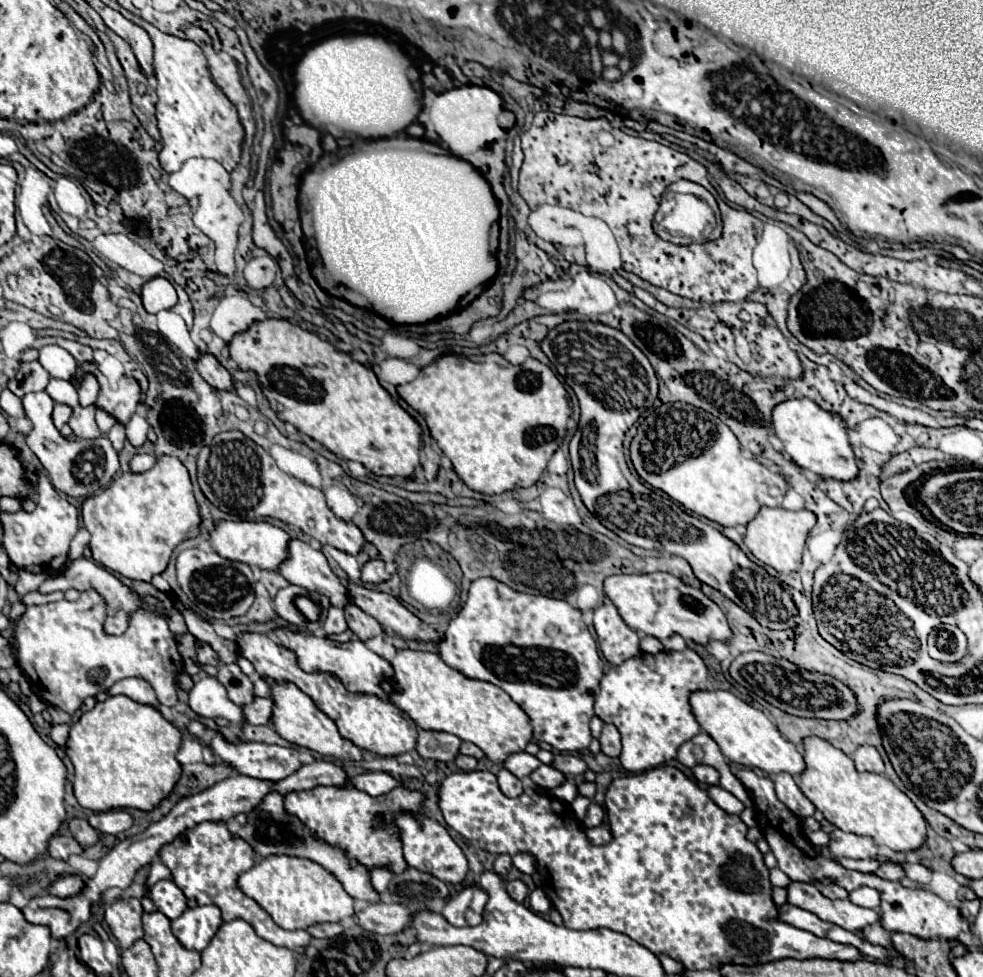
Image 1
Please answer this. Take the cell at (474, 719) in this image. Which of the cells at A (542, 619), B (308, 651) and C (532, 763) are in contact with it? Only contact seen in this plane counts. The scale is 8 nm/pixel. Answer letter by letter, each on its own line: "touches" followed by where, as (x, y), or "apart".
A: touches (493, 685)
B: touches (388, 678)
C: touches (511, 753)

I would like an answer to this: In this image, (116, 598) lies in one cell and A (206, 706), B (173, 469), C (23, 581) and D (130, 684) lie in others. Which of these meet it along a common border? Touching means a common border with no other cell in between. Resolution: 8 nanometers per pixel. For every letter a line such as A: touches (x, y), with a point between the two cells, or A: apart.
A: apart
B: touches (100, 564)
C: touches (42, 581)
D: apart

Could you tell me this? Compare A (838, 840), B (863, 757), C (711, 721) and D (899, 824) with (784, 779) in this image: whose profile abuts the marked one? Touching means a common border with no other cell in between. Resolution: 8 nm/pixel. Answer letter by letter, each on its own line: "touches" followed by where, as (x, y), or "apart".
A: apart
B: apart
C: touches (786, 772)
D: touches (804, 795)

